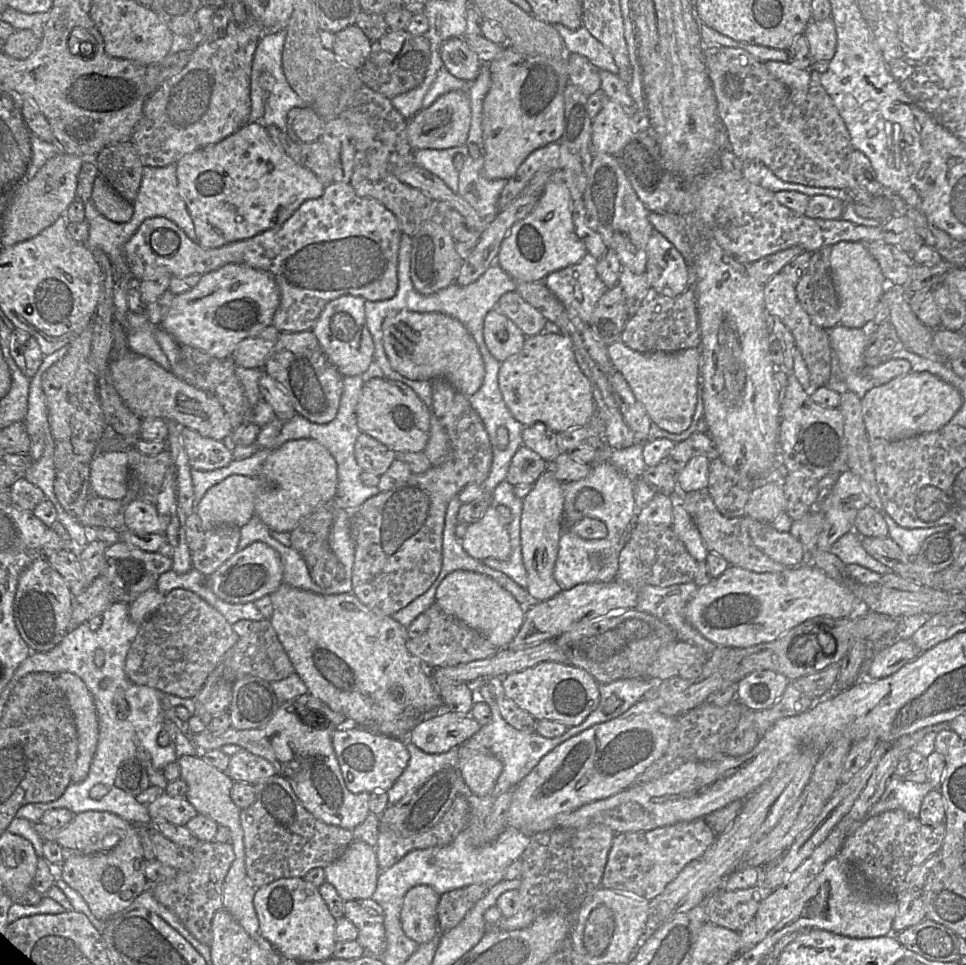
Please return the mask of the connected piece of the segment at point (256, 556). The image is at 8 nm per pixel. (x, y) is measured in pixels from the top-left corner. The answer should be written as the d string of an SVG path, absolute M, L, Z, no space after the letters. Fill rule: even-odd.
M257 541L238 550L208 577L211 590L220 599L229 603L254 602L264 595L271 595L279 588L283 583L283 567L278 552Z

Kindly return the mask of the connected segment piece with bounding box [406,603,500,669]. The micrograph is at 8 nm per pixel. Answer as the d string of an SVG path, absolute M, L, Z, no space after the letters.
M434 603L426 612L429 626L416 638L409 638L406 646L412 656L417 658L428 669L451 667L493 656L500 649L494 646L479 631L469 627L461 620L445 613Z

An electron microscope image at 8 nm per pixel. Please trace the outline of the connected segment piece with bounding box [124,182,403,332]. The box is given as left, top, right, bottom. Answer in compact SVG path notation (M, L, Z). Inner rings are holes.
M333 182L325 186L321 197L303 202L281 226L219 248L204 248L193 242L177 224L165 217L146 219L124 245L124 255L132 278L138 281L157 279L165 274L178 278L204 275L231 263L266 271L274 277L280 293L272 325L280 332L301 332L312 330L324 306L342 295L358 296L369 301L394 297L398 289L398 253L402 234L398 219L382 203L374 198L359 197L350 183ZM163 228L174 231L180 237L178 251L170 256L157 254L151 242L153 232Z

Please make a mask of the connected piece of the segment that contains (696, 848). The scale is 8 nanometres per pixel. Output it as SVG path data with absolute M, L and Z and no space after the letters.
M735 800L690 822L679 822L650 831L615 834L602 877L602 887L654 900L687 864L700 857L729 829L743 804L744 800Z

